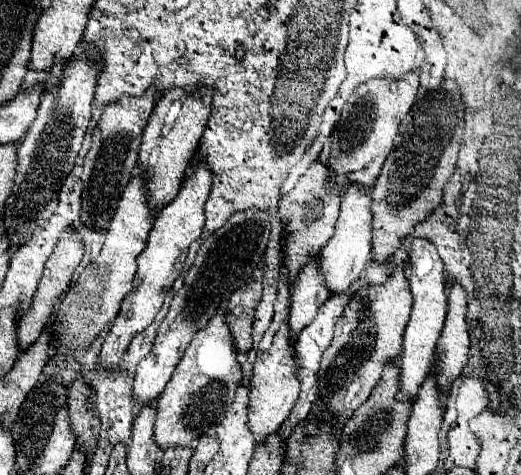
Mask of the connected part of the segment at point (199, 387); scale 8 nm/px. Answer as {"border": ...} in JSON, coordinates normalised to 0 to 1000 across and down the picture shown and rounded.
{"border":[[[418,657],[395,691],[380,695],[361,724],[345,766],[334,779],[330,800],[319,808],[311,834],[299,842],[299,888],[296,926],[307,943],[376,935],[415,888],[426,884],[430,867],[449,842],[449,825],[464,800],[464,779],[453,758],[449,712],[430,674],[430,657]]]}

